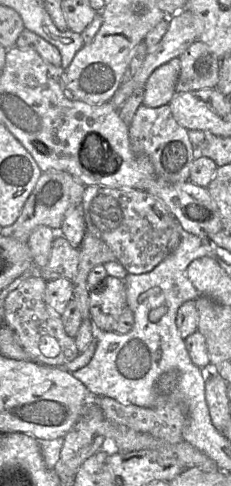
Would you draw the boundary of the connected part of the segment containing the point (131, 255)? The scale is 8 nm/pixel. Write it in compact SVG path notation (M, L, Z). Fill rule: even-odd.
M100 185L85 188L80 204L86 232L104 241L128 274L153 270L179 245L179 222L159 198L136 189Z

